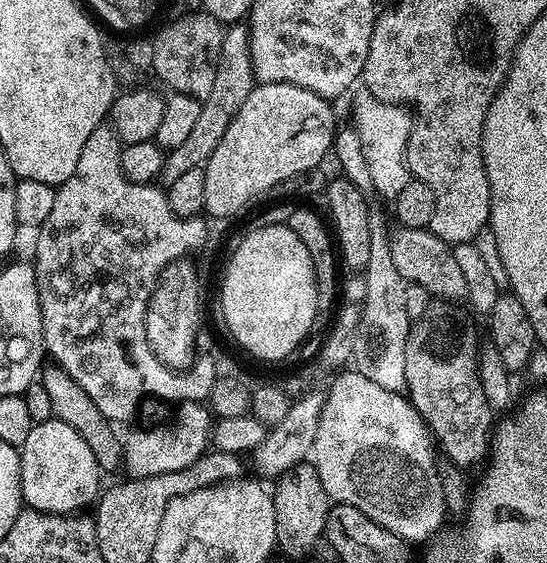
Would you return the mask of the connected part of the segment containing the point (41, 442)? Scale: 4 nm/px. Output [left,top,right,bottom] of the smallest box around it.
[19,419,102,514]

